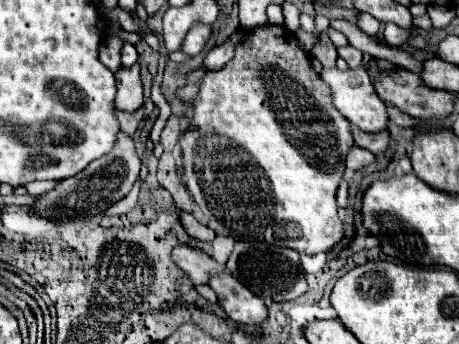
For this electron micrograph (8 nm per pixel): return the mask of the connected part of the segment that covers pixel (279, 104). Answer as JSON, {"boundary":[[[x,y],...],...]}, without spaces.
{"boundary":[[[258,26],[254,30],[246,30],[244,40],[236,44],[234,58],[220,70],[220,72],[206,72],[198,96],[194,98],[192,112],[188,116],[188,128],[180,136],[180,152],[182,152],[182,178],[186,182],[188,192],[194,196],[198,208],[202,210],[206,218],[206,226],[212,228],[220,236],[232,236],[234,240],[252,240],[252,242],[266,242],[266,244],[278,244],[278,240],[304,254],[318,254],[328,252],[340,238],[342,238],[342,222],[338,218],[338,206],[336,206],[336,188],[342,180],[342,172],[346,168],[344,160],[354,144],[350,134],[350,122],[332,106],[332,100],[328,96],[328,86],[322,82],[322,78],[314,72],[310,56],[300,50],[300,44],[296,36],[284,28],[284,26]]]}

